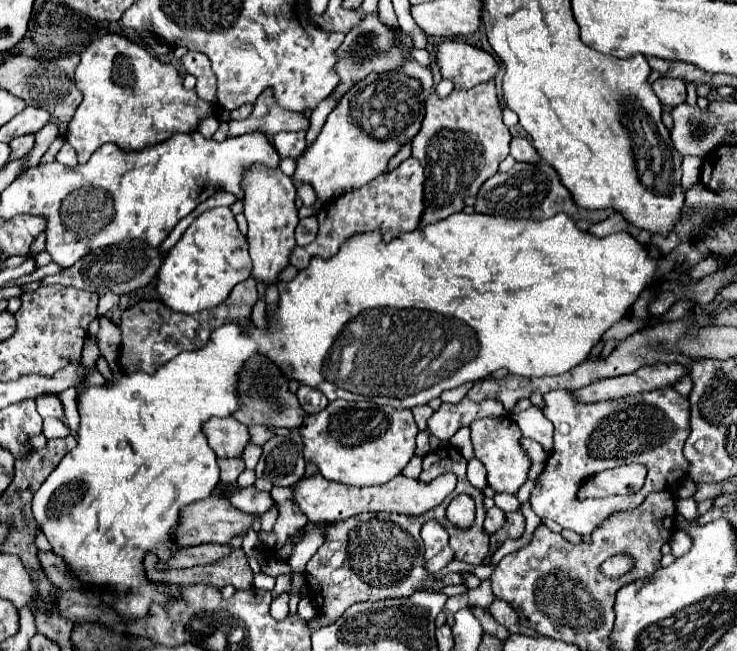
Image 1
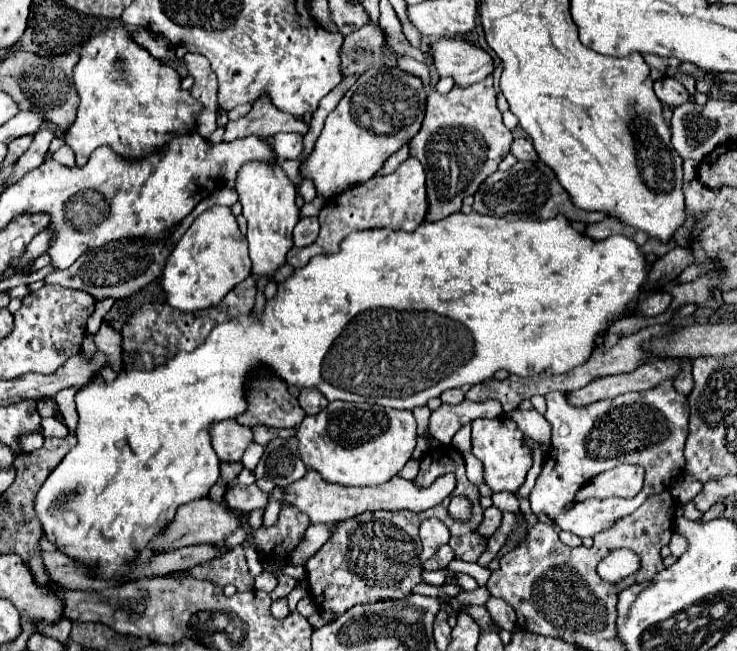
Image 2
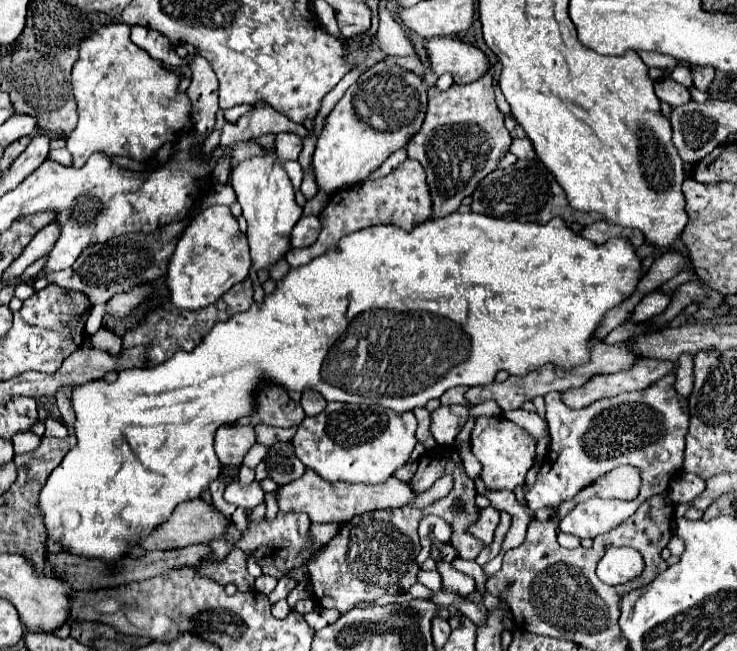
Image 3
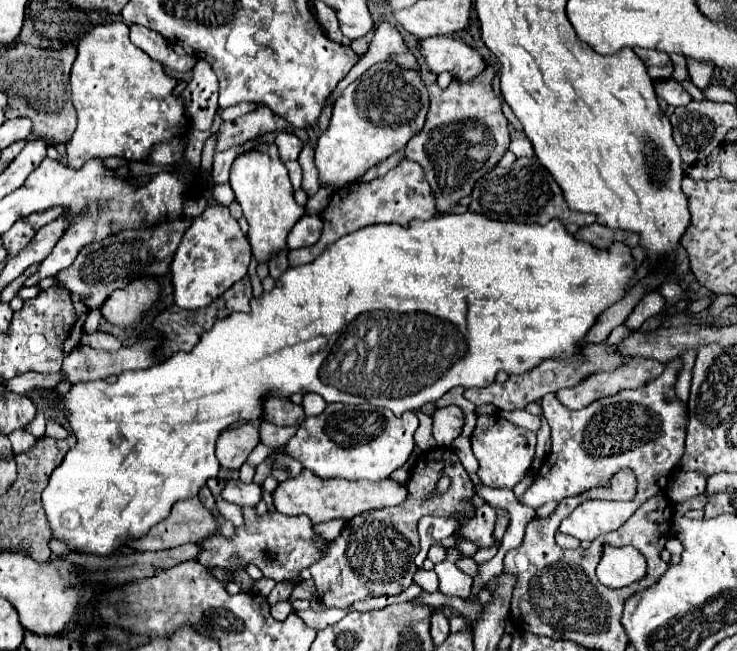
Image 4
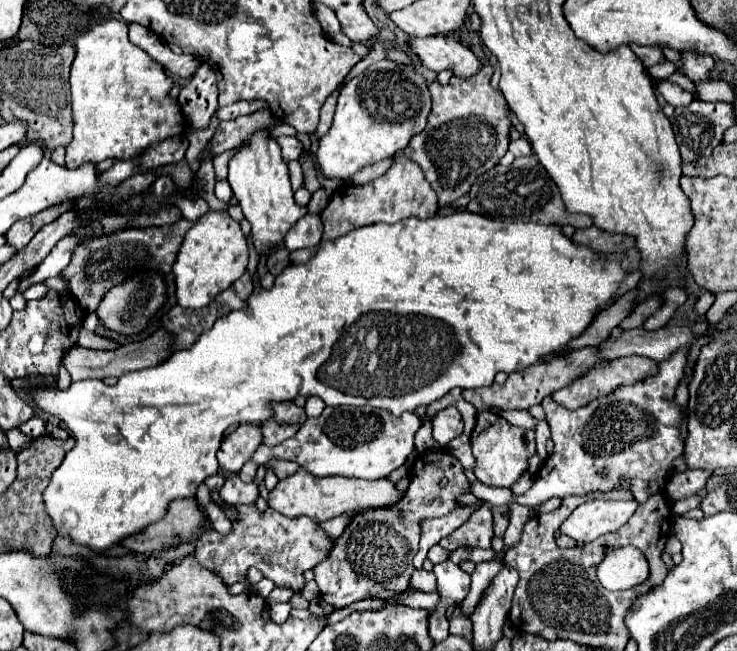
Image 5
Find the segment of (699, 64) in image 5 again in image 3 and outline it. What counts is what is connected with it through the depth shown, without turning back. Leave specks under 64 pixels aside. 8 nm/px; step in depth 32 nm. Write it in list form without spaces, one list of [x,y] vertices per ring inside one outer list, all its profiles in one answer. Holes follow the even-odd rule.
[[[690,66],[690,74],[694,78],[694,86],[702,92],[708,92],[712,80],[714,80],[714,70],[712,68],[700,68],[700,66]]]

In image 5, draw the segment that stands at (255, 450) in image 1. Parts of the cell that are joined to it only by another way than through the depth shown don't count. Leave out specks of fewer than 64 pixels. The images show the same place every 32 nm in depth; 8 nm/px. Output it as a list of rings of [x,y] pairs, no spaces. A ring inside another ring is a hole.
[[[326,406],[318,418],[308,418],[296,436],[270,448],[260,446],[252,460],[266,464],[268,460],[294,460],[312,476],[346,476],[378,480],[386,478],[392,470],[400,468],[408,454],[414,450],[414,434],[422,420],[414,412],[392,416],[380,408],[352,408],[352,406]]]

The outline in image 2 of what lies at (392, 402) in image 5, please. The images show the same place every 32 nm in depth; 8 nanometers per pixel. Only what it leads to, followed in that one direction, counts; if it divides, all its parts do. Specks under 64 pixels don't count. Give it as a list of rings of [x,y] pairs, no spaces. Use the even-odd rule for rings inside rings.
[[[476,212],[470,214],[450,214],[438,222],[422,222],[414,232],[390,230],[390,228],[372,228],[346,236],[340,242],[340,250],[336,254],[316,256],[304,268],[296,268],[292,276],[278,284],[278,292],[272,300],[266,300],[262,314],[250,310],[248,314],[236,316],[230,322],[216,324],[202,346],[194,352],[178,352],[166,364],[156,366],[154,370],[122,370],[112,384],[106,382],[88,382],[86,386],[76,390],[74,402],[78,412],[76,438],[78,444],[64,456],[64,460],[56,466],[56,470],[48,476],[44,486],[36,496],[36,514],[44,526],[44,534],[52,540],[60,552],[74,558],[78,564],[92,566],[98,578],[120,578],[130,572],[128,562],[136,560],[136,548],[144,548],[150,538],[160,534],[168,522],[172,522],[174,512],[180,504],[206,498],[212,484],[220,476],[220,460],[210,442],[210,428],[214,422],[234,420],[242,412],[248,410],[246,388],[256,368],[268,368],[270,374],[284,380],[288,386],[298,390],[316,388],[326,400],[344,400],[344,402],[368,402],[380,404],[394,410],[412,410],[416,406],[426,406],[430,398],[438,398],[448,388],[458,388],[464,384],[482,384],[494,378],[496,370],[508,370],[516,376],[532,376],[542,374],[544,370],[552,370],[552,374],[564,374],[590,358],[594,342],[608,328],[608,320],[614,314],[620,314],[630,300],[634,300],[640,292],[642,282],[646,280],[650,266],[640,254],[638,246],[626,236],[610,236],[608,240],[596,242],[588,236],[576,232],[564,216],[556,216],[552,220],[536,222],[536,220],[502,220],[496,216],[482,216]]]

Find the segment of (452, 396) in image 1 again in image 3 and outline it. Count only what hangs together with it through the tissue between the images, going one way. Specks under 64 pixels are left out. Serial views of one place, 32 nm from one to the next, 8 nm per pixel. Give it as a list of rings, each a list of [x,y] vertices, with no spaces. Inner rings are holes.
[[[452,388],[452,390],[444,392],[442,398],[440,398],[440,404],[442,404],[442,406],[446,406],[446,404],[464,404],[464,406],[468,406],[470,402],[464,398],[464,392],[466,392],[466,390],[468,390],[468,388]]]

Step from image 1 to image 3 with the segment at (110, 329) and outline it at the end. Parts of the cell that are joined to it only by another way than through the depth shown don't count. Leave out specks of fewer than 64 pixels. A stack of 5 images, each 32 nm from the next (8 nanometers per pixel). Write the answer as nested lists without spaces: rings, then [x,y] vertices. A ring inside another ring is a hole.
[[[100,328],[96,334],[92,334],[92,336],[90,336],[90,344],[92,344],[94,348],[106,350],[108,354],[112,352],[114,356],[122,350],[122,340],[120,340],[116,334],[112,334],[110,330],[106,330],[106,328]]]

